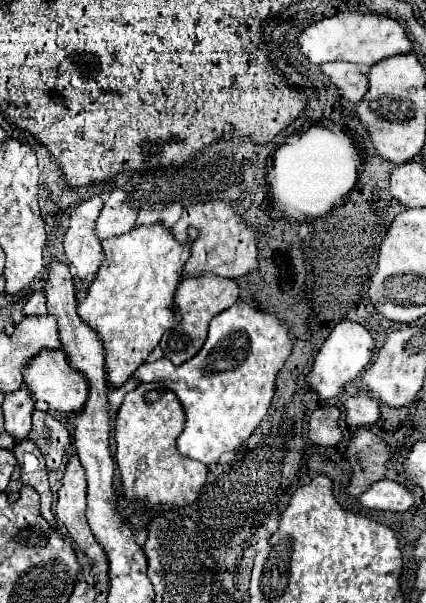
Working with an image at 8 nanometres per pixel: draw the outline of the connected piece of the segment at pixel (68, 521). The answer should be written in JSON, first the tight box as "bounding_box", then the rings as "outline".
{"bounding_box":[56,455,102,559],"outline":[[[72,455],[66,463],[66,473],[60,481],[58,505],[56,505],[58,521],[68,529],[74,543],[84,551],[86,557],[94,559],[94,555],[102,553],[102,547],[96,543],[88,519],[86,519],[86,477],[84,467],[78,457]]]}

